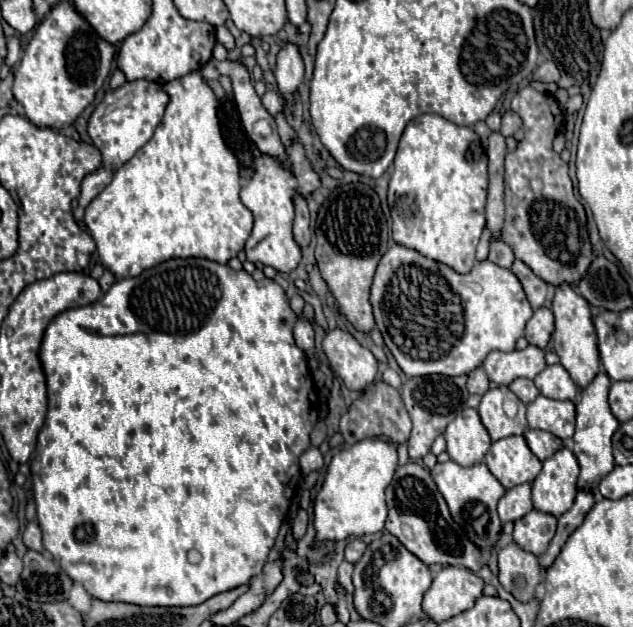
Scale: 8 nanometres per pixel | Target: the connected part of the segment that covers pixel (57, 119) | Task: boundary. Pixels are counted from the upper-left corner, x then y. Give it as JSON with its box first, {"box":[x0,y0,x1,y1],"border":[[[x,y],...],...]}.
{"box":[12,2,116,130],"border":[[[60,2],[36,26],[32,40],[24,48],[22,60],[14,70],[14,86],[12,86],[14,98],[24,106],[26,116],[36,126],[48,126],[56,130],[68,128],[70,124],[74,124],[74,120],[82,114],[82,110],[94,100],[96,92],[102,88],[104,80],[110,74],[114,54],[116,54],[116,48],[104,38],[100,38],[100,34],[96,34],[96,30],[86,22],[86,18],[76,10],[72,2]]]}

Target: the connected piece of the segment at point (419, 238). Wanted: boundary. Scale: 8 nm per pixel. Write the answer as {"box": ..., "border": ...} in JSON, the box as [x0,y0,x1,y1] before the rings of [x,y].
{"box":[388,114,488,272],"border":[[[420,114],[408,122],[394,158],[388,206],[392,212],[392,236],[398,244],[418,250],[426,258],[452,266],[456,272],[470,272],[482,230],[486,226],[484,206],[488,194],[488,156],[480,136],[466,126],[458,126],[438,114]]]}

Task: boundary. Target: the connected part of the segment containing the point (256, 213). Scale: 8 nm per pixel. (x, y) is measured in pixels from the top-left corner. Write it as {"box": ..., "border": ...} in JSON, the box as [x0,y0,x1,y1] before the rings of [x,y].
{"box":[240,142,320,272],"border":[[[294,142],[286,150],[286,154],[288,154],[290,170],[282,170],[278,166],[278,162],[272,160],[270,156],[264,156],[264,154],[258,156],[254,160],[254,176],[252,176],[250,184],[246,188],[242,188],[242,192],[240,192],[242,204],[254,216],[254,230],[244,246],[246,258],[254,264],[260,262],[264,266],[272,266],[278,272],[292,272],[302,260],[300,246],[296,244],[294,234],[292,234],[292,220],[294,220],[292,194],[300,192],[302,196],[308,196],[312,190],[316,190],[320,186],[320,178],[312,170],[310,162],[304,156],[304,148],[298,142]]]}

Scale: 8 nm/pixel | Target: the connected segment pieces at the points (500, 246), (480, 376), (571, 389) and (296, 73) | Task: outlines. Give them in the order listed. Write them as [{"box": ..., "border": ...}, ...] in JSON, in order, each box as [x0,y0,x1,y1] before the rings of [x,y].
[{"box":[488,236,514,268],"border":[[[498,236],[498,238],[490,238],[490,254],[488,260],[502,266],[502,268],[510,268],[514,262],[514,254],[512,248]]]},{"box":[468,368,490,394],"border":[[[476,368],[468,374],[468,392],[470,394],[484,394],[490,388],[490,380],[482,368]]]},{"box":[534,364,578,400],"border":[[[562,364],[546,366],[536,378],[534,384],[538,386],[542,396],[554,398],[554,400],[572,400],[578,394],[578,386],[570,378],[570,374],[564,370]]]},{"box":[274,44,304,102],"border":[[[286,44],[278,54],[278,64],[274,70],[278,90],[286,102],[294,100],[294,94],[298,92],[298,86],[304,80],[304,64],[294,44]]]}]

